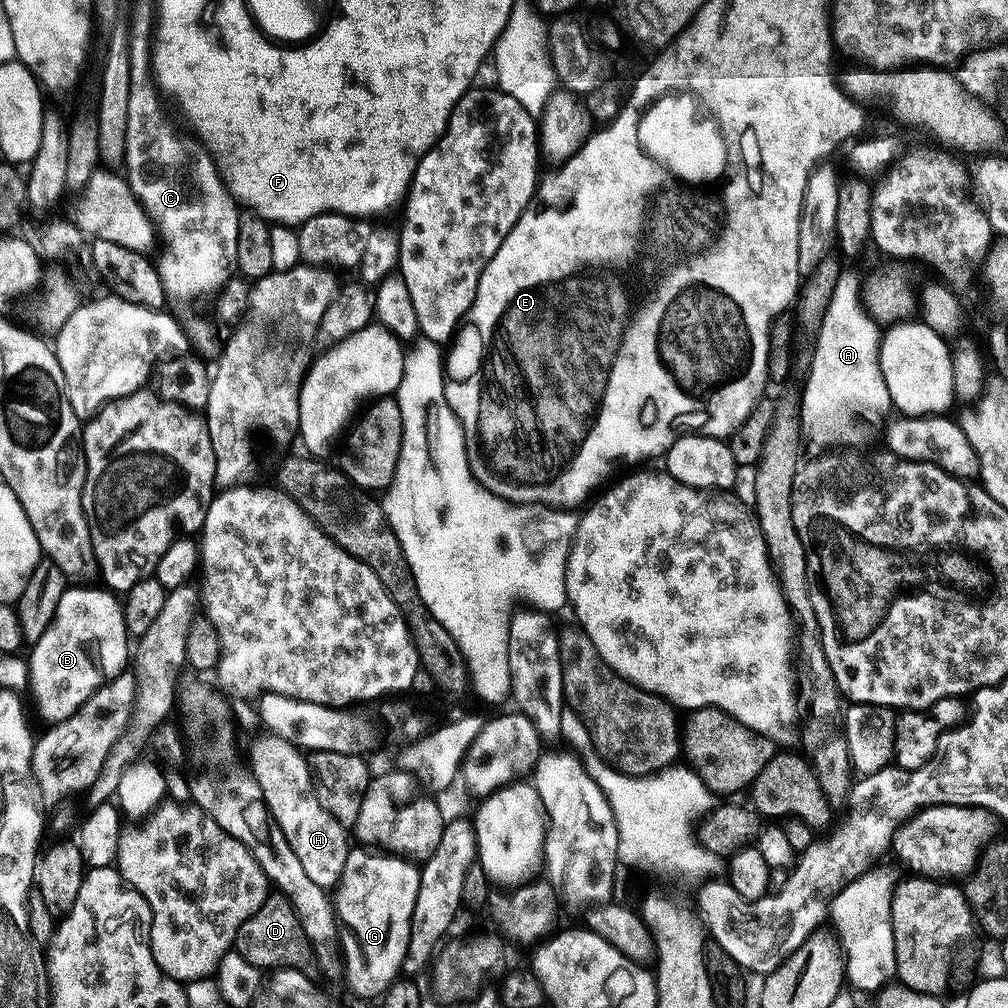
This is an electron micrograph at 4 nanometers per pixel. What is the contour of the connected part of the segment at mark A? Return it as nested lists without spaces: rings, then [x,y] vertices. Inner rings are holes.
[[[848,268],[841,269],[834,286],[834,292],[825,314],[820,322],[820,329],[817,332],[814,343],[814,354],[810,362],[808,376],[803,390],[800,390],[800,426],[801,426],[801,451],[807,459],[823,455],[828,449],[837,447],[838,442],[844,446],[858,446],[865,440],[866,432],[862,425],[854,418],[853,414],[848,412],[846,405],[840,403],[844,397],[866,398],[868,405],[878,408],[880,411],[889,411],[892,405],[892,399],[889,397],[889,391],[886,390],[885,379],[882,378],[880,366],[880,342],[882,334],[879,325],[875,320],[867,318],[862,309],[859,299],[862,287],[861,275],[854,274]]]

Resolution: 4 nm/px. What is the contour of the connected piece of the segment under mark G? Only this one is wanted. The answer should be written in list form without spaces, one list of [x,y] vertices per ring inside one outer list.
[[[360,850],[364,852],[349,851],[346,858],[346,866],[342,870],[340,880],[337,881],[334,889],[334,916],[343,927],[338,932],[338,948],[342,953],[342,964],[344,960],[344,980],[348,983],[348,988],[356,996],[373,996],[379,998],[384,991],[394,983],[401,975],[404,959],[408,957],[408,943],[410,942],[410,926],[412,925],[412,915],[414,914],[414,902],[418,898],[418,886],[420,885],[420,868],[411,859],[397,856],[395,854],[381,854],[376,850]]]

